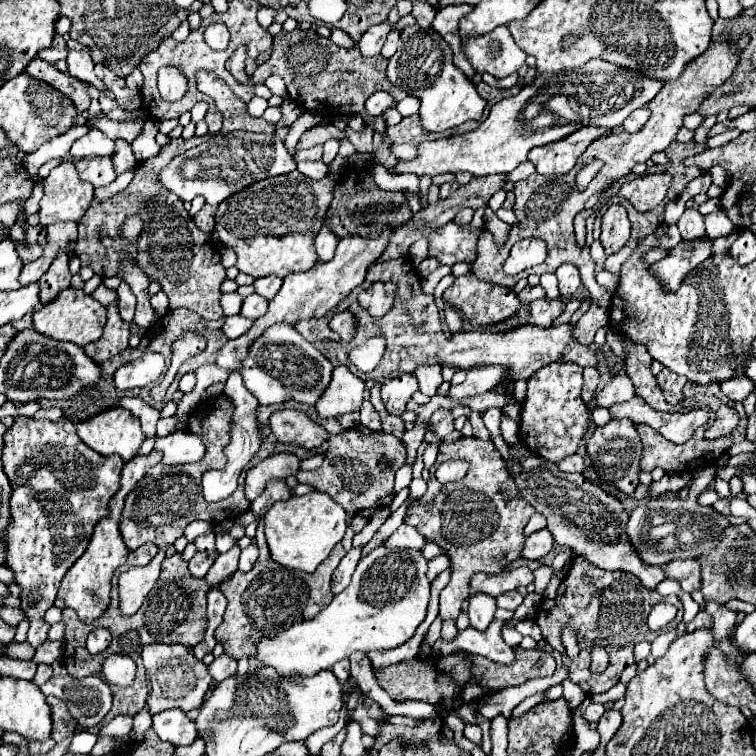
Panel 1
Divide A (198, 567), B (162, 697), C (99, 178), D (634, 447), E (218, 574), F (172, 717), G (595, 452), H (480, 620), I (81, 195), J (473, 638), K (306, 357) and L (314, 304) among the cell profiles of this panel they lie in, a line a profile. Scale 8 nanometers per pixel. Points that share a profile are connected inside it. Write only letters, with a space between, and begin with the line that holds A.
A
B
C
D G
E
F
H
I
J
K
L

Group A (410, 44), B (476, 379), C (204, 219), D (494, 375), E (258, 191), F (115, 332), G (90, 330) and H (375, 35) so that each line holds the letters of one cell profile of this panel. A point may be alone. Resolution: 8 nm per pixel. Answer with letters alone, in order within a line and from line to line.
A
B D
C
E
F
G
H

